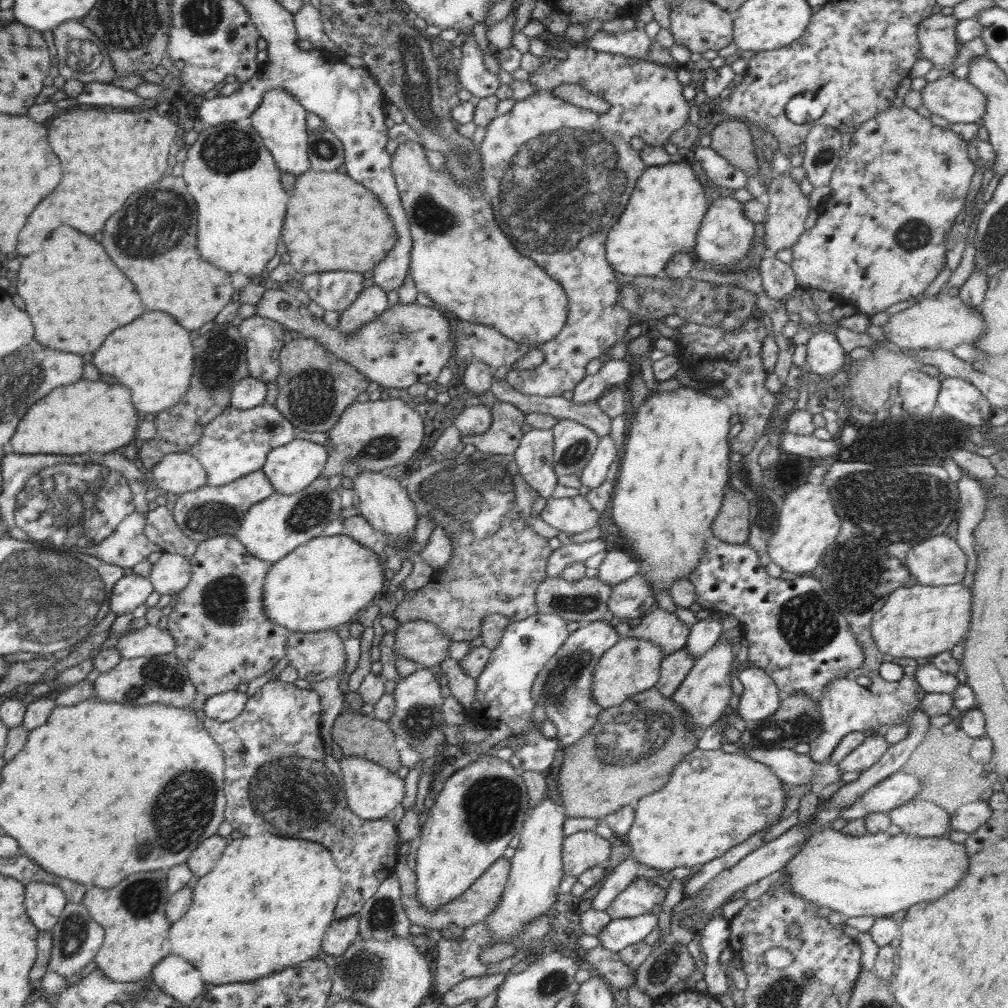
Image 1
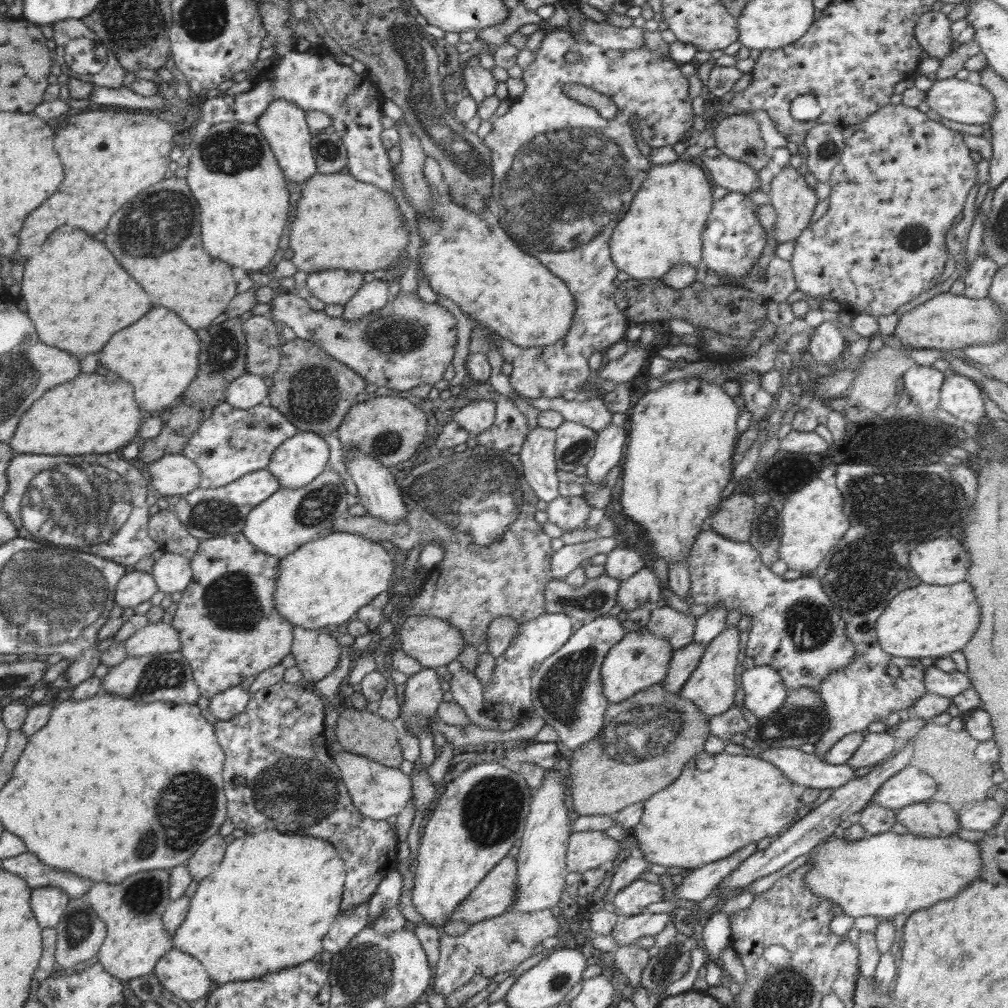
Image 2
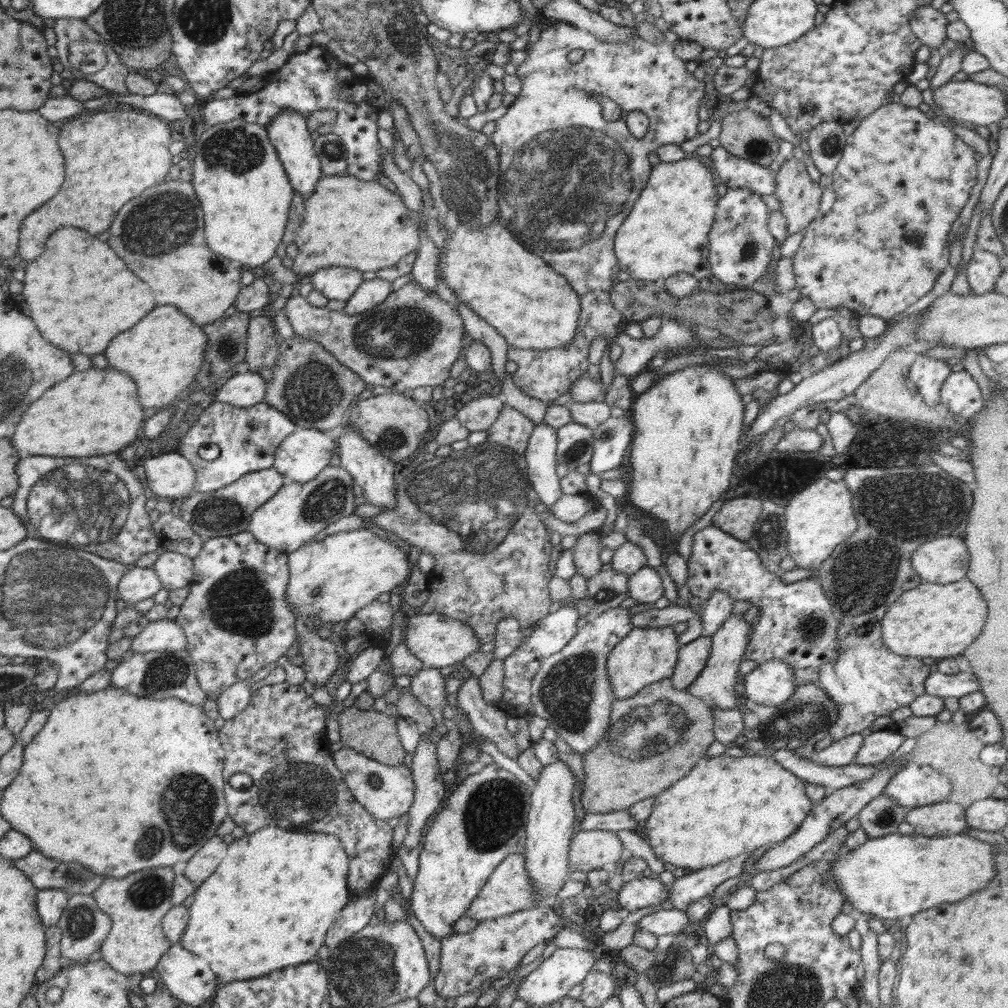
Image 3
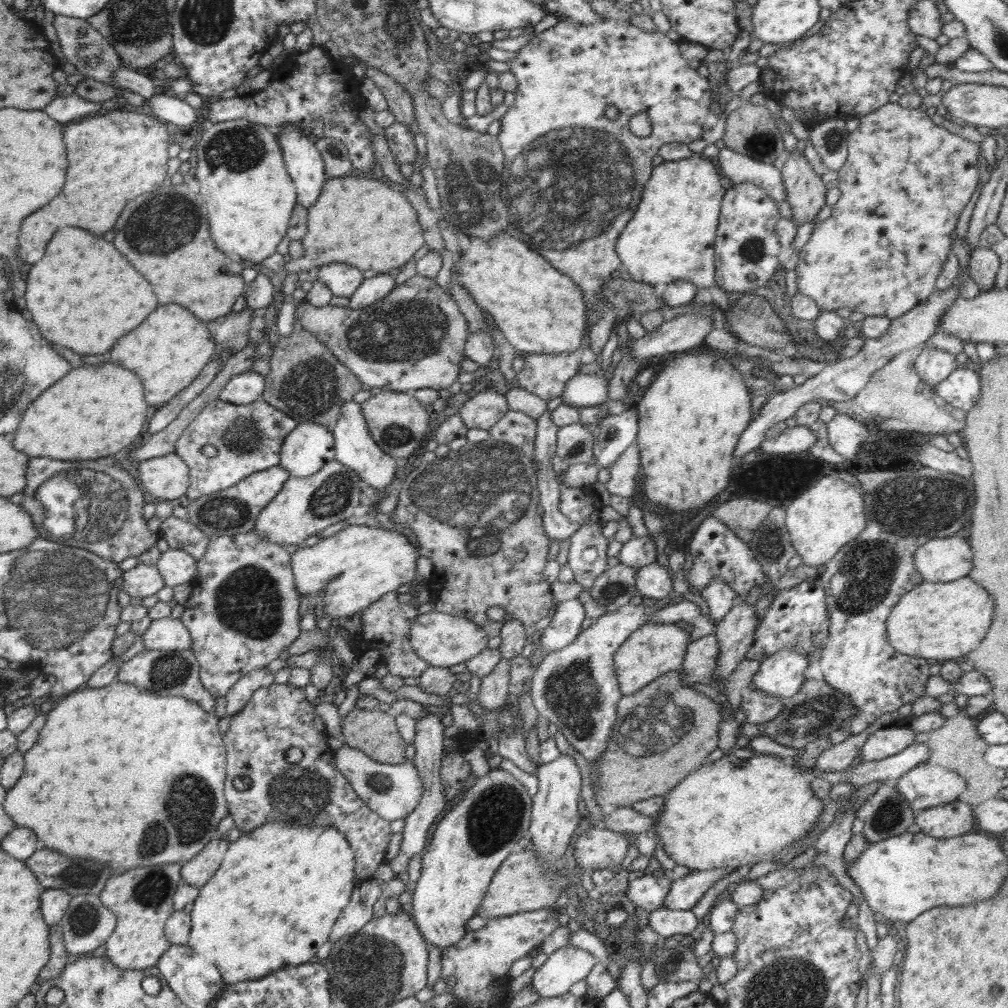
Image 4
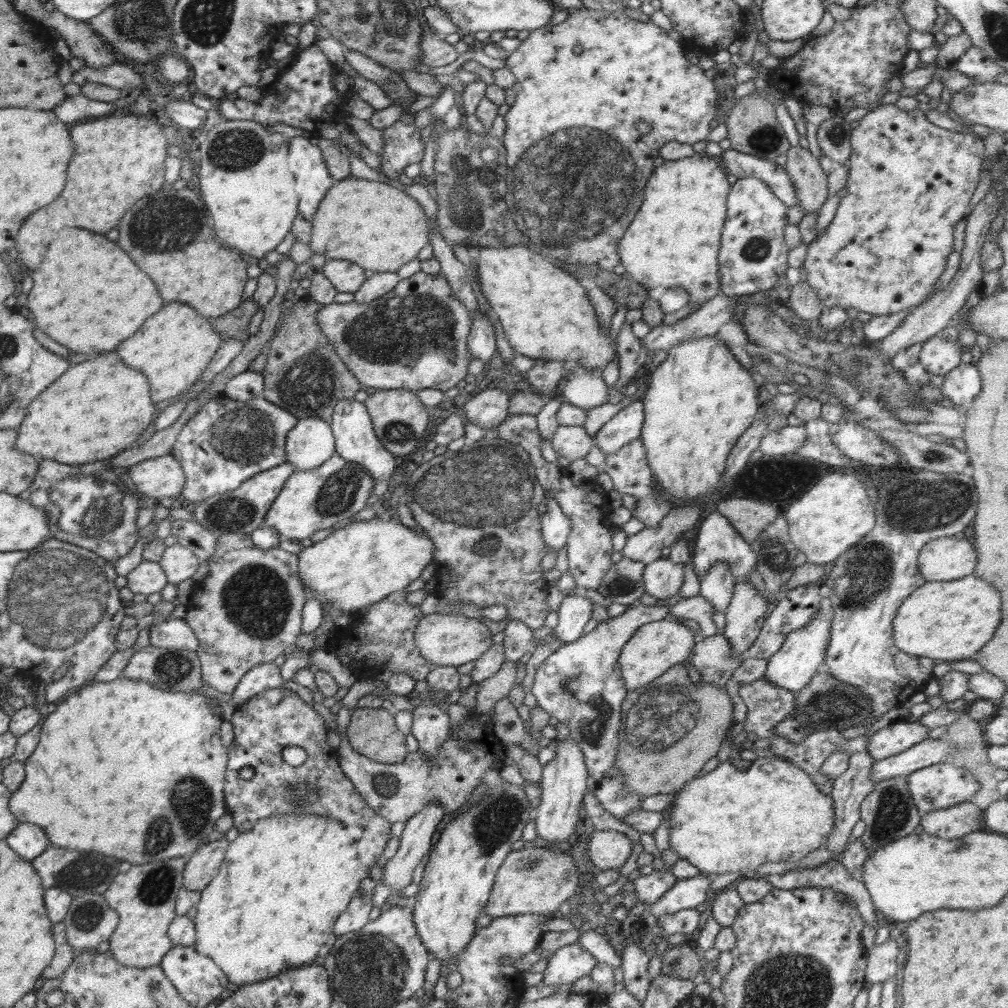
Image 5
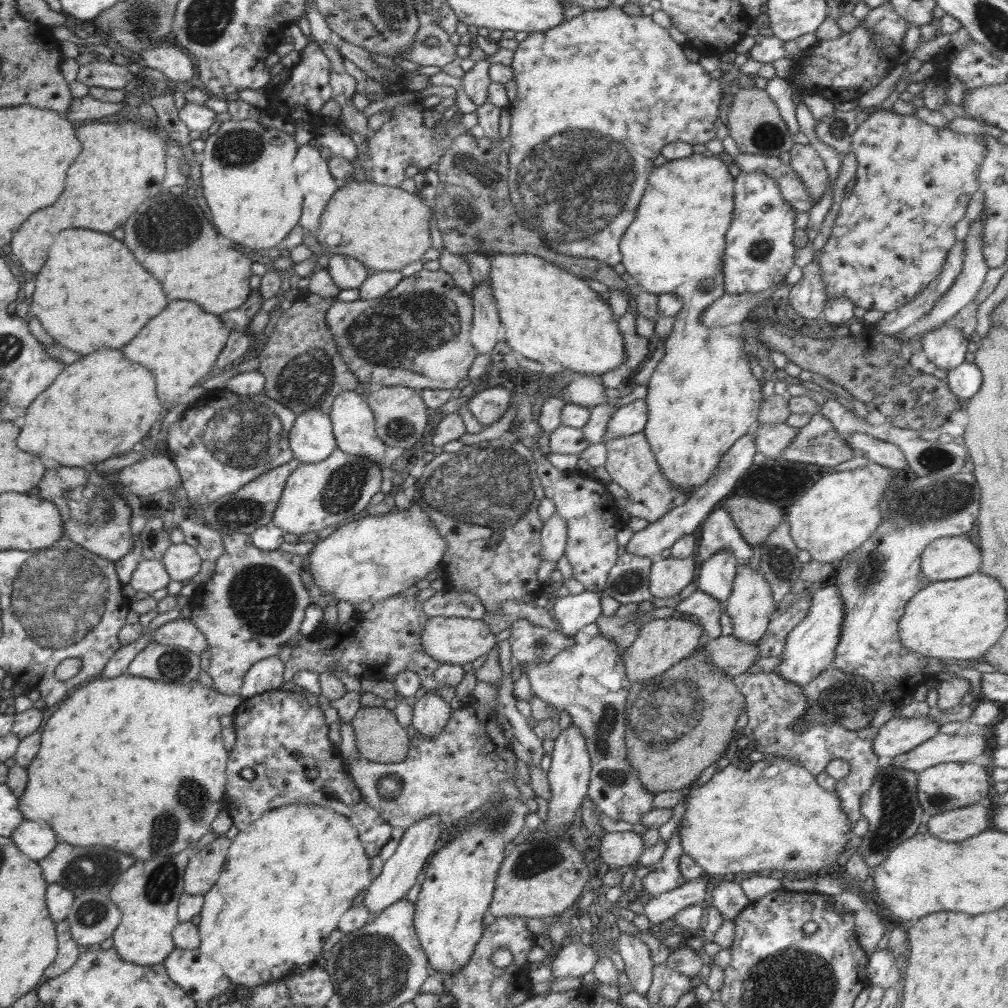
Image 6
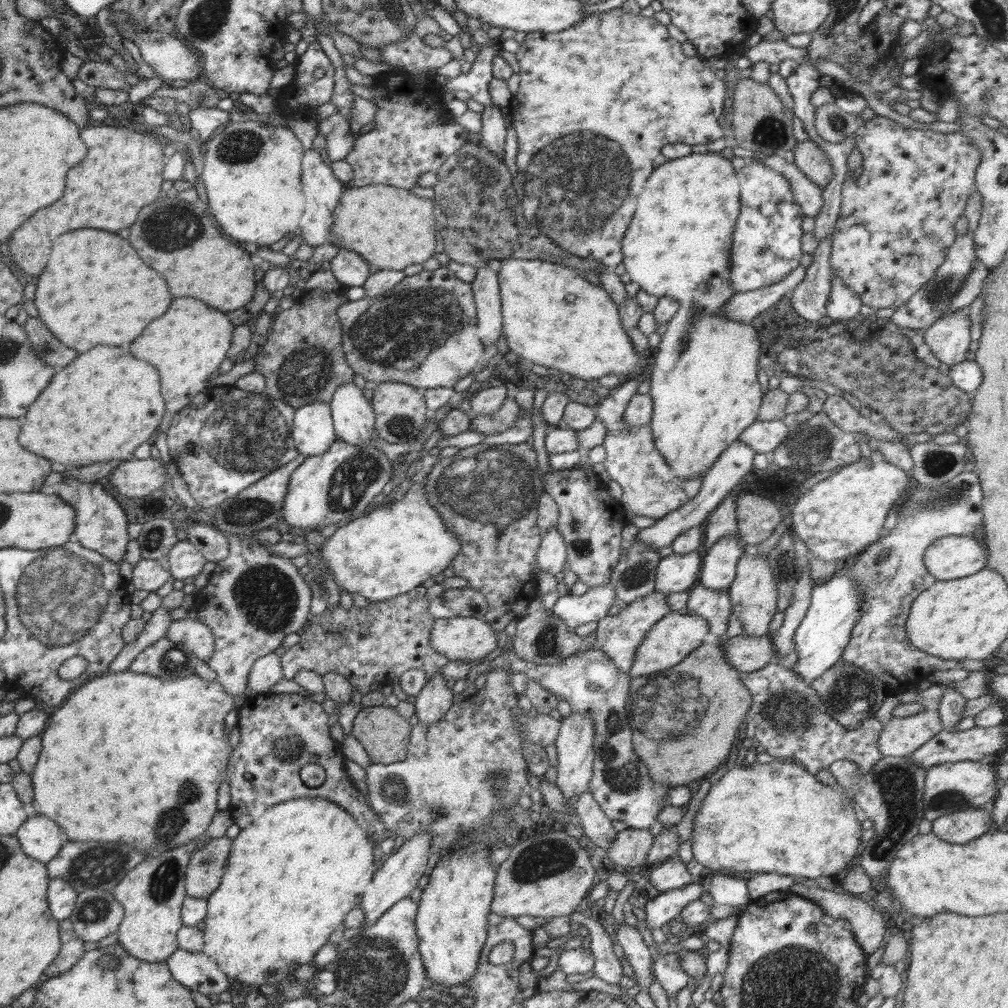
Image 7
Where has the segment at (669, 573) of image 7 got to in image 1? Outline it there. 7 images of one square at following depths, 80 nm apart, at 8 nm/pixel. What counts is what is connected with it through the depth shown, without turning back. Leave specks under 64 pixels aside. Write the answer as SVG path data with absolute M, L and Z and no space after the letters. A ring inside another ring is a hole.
M641 574L632 575L632 578L612 586L607 610L613 616L634 622L656 606L655 596L656 592L653 592Z

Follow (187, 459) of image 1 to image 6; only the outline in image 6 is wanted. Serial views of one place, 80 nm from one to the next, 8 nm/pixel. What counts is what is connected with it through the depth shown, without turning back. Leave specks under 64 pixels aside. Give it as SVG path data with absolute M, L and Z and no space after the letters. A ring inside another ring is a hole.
M165 454L144 456L119 473L119 482L132 494L150 500L156 492L179 488L182 484L172 459Z

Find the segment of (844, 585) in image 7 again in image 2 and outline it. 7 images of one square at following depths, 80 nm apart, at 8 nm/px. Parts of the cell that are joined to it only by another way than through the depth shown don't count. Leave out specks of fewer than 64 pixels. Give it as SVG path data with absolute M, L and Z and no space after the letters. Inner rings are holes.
M755 666L744 670L740 682L746 695L744 708L758 719L768 717L782 707L788 696L780 673L771 666Z

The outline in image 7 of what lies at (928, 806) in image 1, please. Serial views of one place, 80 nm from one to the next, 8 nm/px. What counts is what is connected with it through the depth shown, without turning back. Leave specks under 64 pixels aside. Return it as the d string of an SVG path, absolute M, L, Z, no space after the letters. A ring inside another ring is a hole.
M985 810L954 812L932 821L932 833L943 841L967 843L994 829L991 814Z

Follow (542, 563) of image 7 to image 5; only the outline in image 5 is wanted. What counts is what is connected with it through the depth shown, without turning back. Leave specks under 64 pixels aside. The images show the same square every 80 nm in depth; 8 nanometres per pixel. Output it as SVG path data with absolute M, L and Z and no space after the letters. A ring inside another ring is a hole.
M544 495L546 512L541 515L541 535L548 552L557 552L567 545L567 538L571 531L571 520L562 512L554 497Z

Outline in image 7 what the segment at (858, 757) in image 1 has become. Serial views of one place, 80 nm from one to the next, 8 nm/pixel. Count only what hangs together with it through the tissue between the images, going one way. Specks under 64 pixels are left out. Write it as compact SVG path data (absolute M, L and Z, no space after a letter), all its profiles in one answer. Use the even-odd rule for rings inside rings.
M919 711L910 717L891 718L884 723L879 742L882 757L906 757L928 743L943 729L940 714Z

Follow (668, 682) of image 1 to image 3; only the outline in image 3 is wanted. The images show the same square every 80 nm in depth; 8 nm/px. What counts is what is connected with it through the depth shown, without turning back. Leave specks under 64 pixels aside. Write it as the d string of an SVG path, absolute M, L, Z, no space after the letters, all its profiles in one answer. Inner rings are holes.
M700 636L679 648L678 660L671 675L672 687L676 690L687 690L696 682L703 666L711 653L711 637Z

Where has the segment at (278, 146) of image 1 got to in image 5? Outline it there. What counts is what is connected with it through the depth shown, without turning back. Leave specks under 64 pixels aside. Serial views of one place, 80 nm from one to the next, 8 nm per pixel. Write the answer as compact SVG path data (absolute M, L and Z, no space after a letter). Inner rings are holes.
M301 136L288 140L287 167L295 178L299 214L312 222L322 198L336 182L328 172L321 148Z

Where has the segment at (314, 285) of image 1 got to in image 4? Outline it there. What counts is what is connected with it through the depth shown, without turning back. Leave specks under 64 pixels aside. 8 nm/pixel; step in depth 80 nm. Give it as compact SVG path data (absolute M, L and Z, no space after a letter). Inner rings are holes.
M332 262L319 268L317 279L326 284L334 296L349 297L364 277L363 272L354 266Z

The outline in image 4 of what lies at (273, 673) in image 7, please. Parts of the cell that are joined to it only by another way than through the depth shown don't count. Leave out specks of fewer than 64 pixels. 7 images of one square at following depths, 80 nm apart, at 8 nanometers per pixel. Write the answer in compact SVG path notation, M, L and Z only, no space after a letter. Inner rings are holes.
M266 666L240 678L226 696L226 717L232 717L244 709L244 706L254 695L258 688L272 686L274 684L274 674L269 672Z

